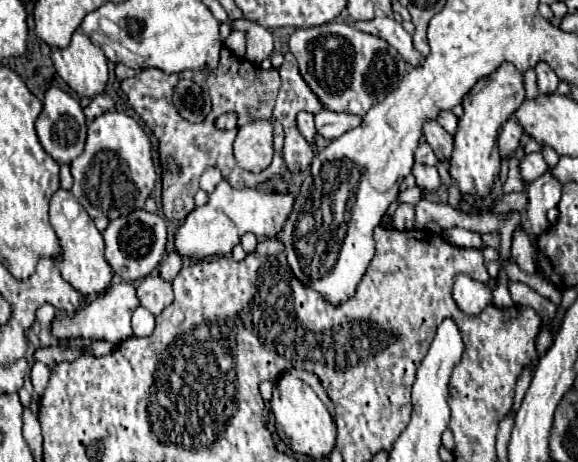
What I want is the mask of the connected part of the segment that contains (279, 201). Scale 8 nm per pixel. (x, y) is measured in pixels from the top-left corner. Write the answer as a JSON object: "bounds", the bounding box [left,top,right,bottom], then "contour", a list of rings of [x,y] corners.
{"bounds":[174,182,294,258],"contour":[[[220,182],[216,186],[216,190],[212,192],[212,198],[200,206],[194,208],[178,226],[176,236],[174,236],[174,248],[182,258],[206,258],[206,256],[230,256],[232,248],[240,242],[240,238],[246,232],[252,232],[256,236],[278,236],[278,232],[284,226],[284,220],[288,218],[288,212],[292,210],[292,200],[294,194],[262,194],[256,188],[244,188],[244,190],[236,190],[232,188],[228,182]]]}

